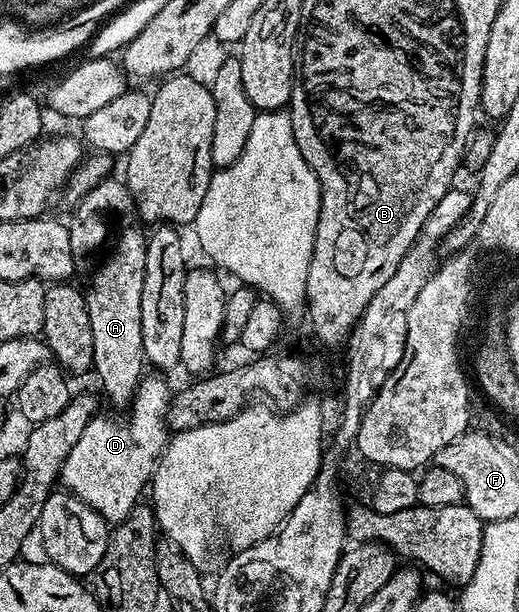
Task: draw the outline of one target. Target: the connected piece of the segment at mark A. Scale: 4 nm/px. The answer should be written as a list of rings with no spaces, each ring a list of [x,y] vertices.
[[[108,178],[102,180],[89,194],[85,194],[74,205],[75,213],[69,219],[69,242],[73,246],[78,267],[81,272],[87,275],[87,284],[85,283],[85,295],[87,298],[87,309],[89,310],[89,326],[93,330],[93,372],[99,375],[99,380],[103,383],[102,395],[112,400],[115,404],[130,405],[135,398],[135,392],[139,389],[140,380],[144,379],[145,361],[143,359],[143,347],[141,346],[141,286],[145,282],[145,254],[147,253],[147,236],[145,235],[144,225],[139,219],[139,213],[135,210],[135,203],[131,197],[131,191],[127,189],[126,183],[122,179]]]

